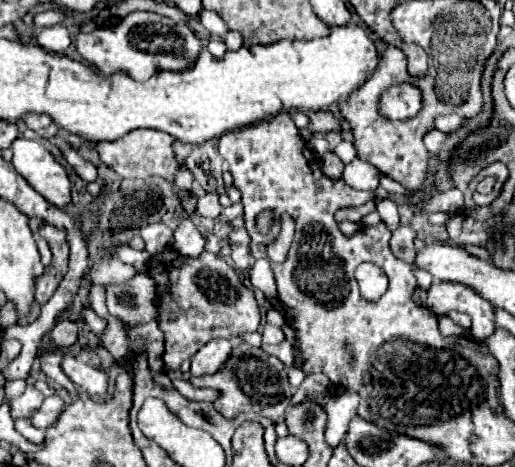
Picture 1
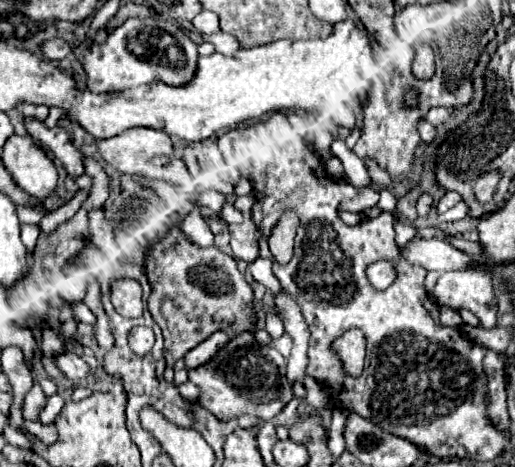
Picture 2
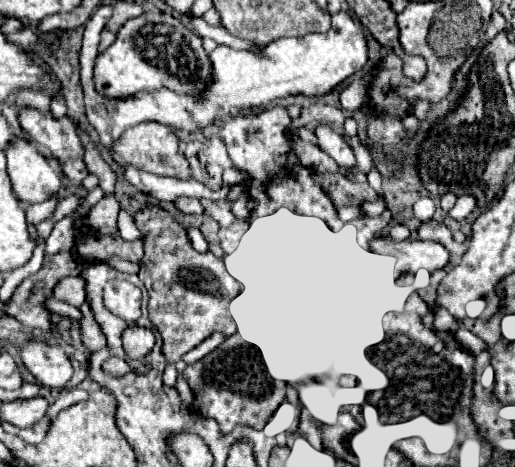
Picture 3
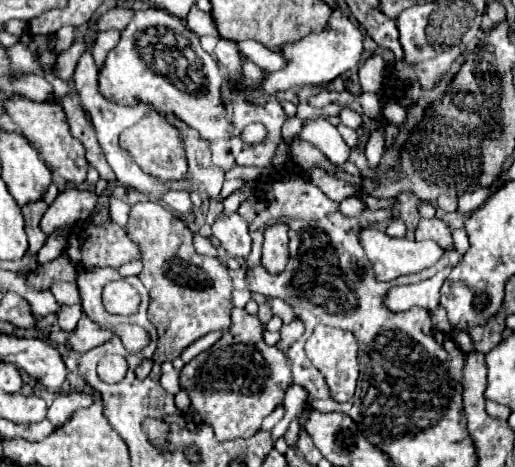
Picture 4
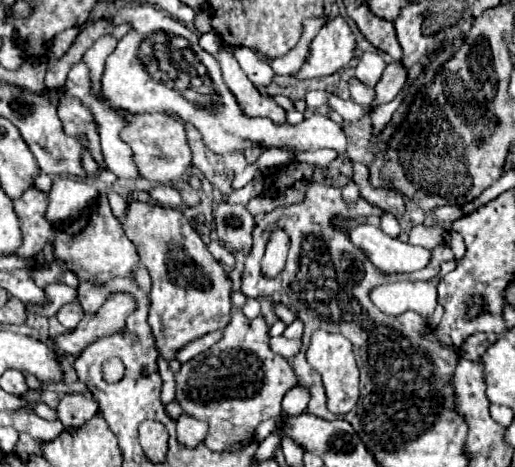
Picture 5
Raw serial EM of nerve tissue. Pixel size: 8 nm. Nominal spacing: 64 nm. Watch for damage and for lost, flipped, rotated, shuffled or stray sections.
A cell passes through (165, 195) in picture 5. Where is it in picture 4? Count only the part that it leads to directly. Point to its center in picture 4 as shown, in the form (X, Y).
(180, 201)

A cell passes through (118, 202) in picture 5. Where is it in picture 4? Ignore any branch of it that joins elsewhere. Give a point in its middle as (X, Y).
(119, 211)

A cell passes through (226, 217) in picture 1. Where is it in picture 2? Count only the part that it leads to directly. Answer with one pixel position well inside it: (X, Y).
(245, 203)

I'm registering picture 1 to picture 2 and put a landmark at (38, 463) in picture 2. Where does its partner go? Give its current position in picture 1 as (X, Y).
(24, 465)

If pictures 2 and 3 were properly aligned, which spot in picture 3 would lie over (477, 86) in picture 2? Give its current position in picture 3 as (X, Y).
(473, 89)

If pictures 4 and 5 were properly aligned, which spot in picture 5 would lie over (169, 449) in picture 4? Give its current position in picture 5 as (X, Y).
(165, 450)

